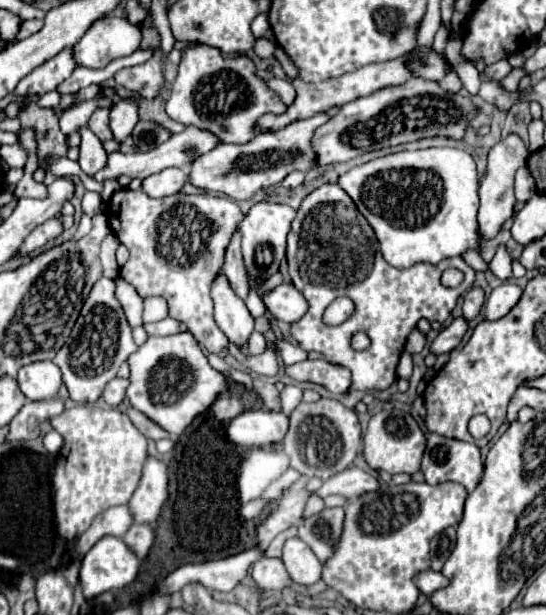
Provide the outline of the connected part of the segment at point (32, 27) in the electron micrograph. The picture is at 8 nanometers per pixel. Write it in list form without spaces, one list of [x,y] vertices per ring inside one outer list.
[[[41,19],[23,21],[23,23],[21,23],[21,29],[19,29],[19,35],[17,35],[17,39],[25,39],[25,37],[29,37],[29,35],[37,33],[37,31],[39,31],[43,25],[44,21],[41,21]]]

